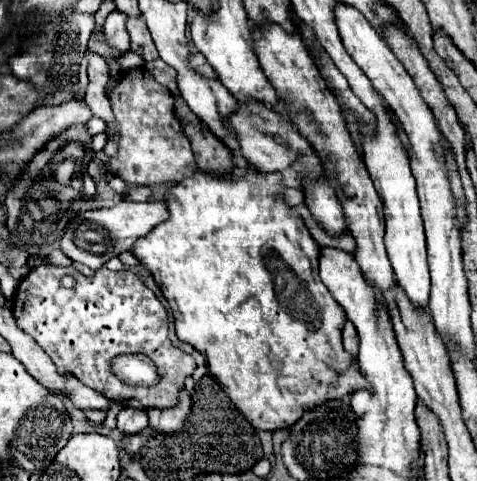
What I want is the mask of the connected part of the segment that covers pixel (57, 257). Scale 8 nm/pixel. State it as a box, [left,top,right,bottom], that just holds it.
[43,248,71,266]

